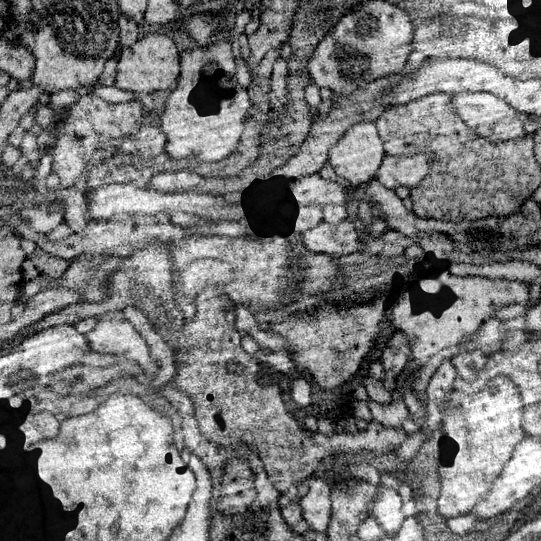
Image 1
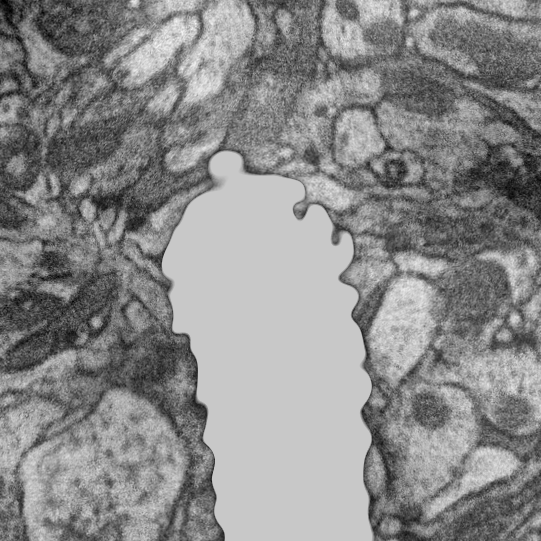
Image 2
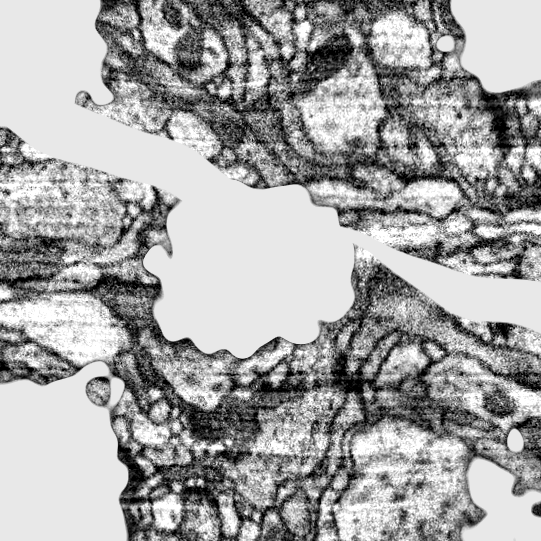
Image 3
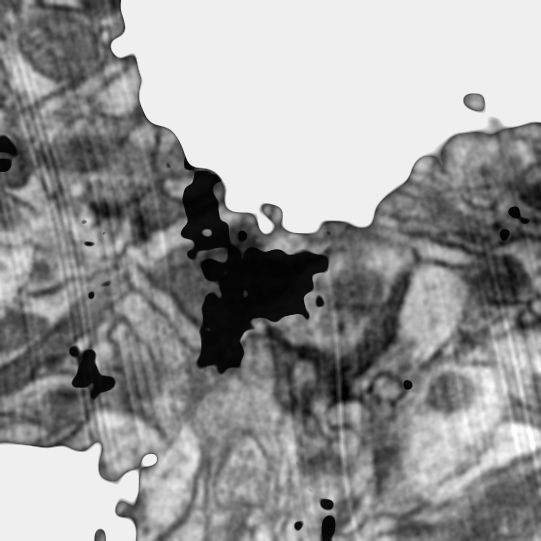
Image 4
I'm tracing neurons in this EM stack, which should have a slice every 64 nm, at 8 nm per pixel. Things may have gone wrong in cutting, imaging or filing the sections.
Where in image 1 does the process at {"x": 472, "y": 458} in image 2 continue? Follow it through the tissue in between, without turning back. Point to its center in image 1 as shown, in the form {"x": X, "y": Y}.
{"x": 535, "y": 464}

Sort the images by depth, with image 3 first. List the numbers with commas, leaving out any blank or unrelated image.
3, 1, 4, 2

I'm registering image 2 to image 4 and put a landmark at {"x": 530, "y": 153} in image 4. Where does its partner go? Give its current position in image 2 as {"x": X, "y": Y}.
{"x": 518, "y": 156}

